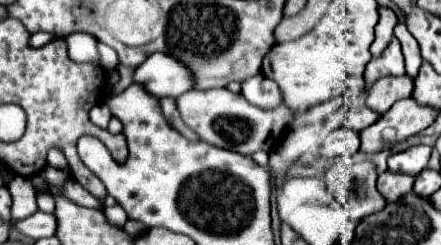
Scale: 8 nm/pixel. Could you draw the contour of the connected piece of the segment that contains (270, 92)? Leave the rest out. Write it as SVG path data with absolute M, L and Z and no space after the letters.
M257 74L257 76L243 80L241 92L251 104L255 104L259 108L273 108L283 102L279 86L275 86L275 82L271 82L263 74Z

